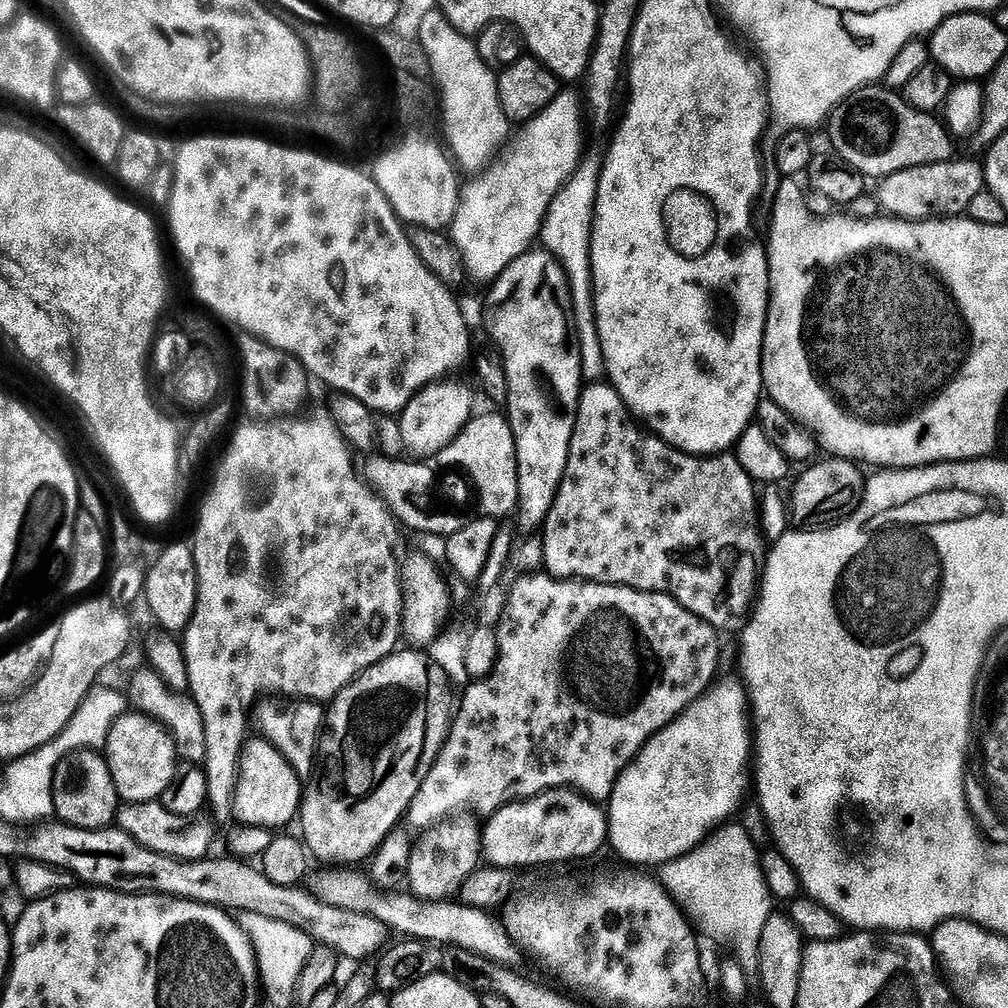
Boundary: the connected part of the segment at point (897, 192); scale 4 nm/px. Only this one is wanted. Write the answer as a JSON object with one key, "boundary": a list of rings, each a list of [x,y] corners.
{"boundary":[[[953,158],[946,162],[937,164],[923,164],[917,168],[907,168],[901,172],[895,172],[889,176],[883,177],[879,181],[880,196],[878,195],[878,204],[881,209],[885,208],[889,217],[898,220],[939,220],[941,218],[960,218],[965,215],[979,192],[985,191],[984,183],[984,165],[978,159],[959,160]]]}

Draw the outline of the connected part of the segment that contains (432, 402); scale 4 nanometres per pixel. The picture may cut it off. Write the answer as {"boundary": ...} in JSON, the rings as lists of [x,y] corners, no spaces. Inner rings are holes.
{"boundary":[[[437,382],[426,385],[422,391],[412,397],[404,411],[399,413],[398,440],[399,443],[404,443],[409,457],[435,458],[443,448],[450,446],[450,442],[454,442],[454,438],[459,432],[467,429],[468,421],[474,415],[472,392],[464,384],[448,383]]]}

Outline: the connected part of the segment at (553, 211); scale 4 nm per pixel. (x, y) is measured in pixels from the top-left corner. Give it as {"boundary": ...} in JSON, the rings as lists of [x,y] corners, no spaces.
{"boundary":[[[595,167],[586,169],[584,176],[582,174],[572,176],[550,202],[543,228],[538,235],[541,241],[544,239],[543,247],[550,250],[560,261],[564,272],[568,275],[568,285],[572,289],[574,335],[580,350],[580,375],[588,382],[600,382],[606,376],[592,290],[592,221],[596,218],[596,195],[599,185],[600,177]]]}

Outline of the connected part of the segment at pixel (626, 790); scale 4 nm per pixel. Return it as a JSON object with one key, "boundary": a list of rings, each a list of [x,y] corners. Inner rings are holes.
{"boundary":[[[739,679],[722,680],[713,683],[676,721],[653,736],[612,788],[612,798],[606,804],[608,838],[610,848],[625,860],[625,865],[661,866],[686,855],[708,839],[714,830],[731,821],[748,788],[750,792],[750,761],[754,756],[750,696]]]}

